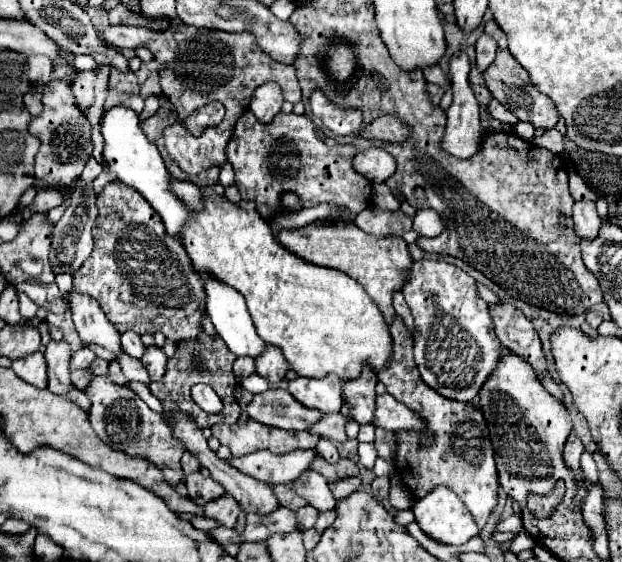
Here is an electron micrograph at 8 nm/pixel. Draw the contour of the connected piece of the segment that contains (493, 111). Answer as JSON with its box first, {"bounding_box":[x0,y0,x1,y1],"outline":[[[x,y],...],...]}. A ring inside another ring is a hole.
{"bounding_box":[488,99,518,125],"outline":[[[492,99],[492,103],[488,105],[488,111],[490,111],[490,115],[496,117],[500,123],[508,123],[508,125],[516,125],[516,123],[518,123],[518,117],[516,117],[512,111],[508,111],[504,105],[500,105],[496,99]]]}

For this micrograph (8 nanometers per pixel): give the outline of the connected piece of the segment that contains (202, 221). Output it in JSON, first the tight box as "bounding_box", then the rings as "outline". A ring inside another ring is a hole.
{"bounding_box":[182,195,390,381],"outline":[[[220,195],[202,197],[202,201],[204,211],[192,211],[190,221],[182,227],[184,249],[198,271],[208,271],[210,277],[218,277],[218,281],[242,293],[258,335],[266,343],[280,347],[282,355],[298,375],[320,379],[328,373],[336,373],[340,381],[348,381],[360,375],[364,363],[374,371],[386,367],[386,361],[390,359],[390,331],[376,303],[364,293],[360,283],[342,271],[310,265],[282,249],[278,239],[272,235],[270,225],[256,211],[254,201],[232,203]]]}

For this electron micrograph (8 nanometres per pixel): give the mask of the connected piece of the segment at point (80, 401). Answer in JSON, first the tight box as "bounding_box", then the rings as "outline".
{"bounding_box":[44,341,90,411],"outline":[[[50,341],[46,345],[44,357],[48,365],[48,389],[56,395],[66,395],[70,397],[78,407],[84,411],[90,409],[90,399],[84,391],[78,391],[70,383],[70,345],[66,341]]]}

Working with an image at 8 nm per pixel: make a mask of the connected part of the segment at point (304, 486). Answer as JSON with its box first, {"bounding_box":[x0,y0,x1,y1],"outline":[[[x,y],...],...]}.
{"bounding_box":[294,471,336,511],"outline":[[[304,471],[296,481],[294,481],[294,491],[302,495],[312,507],[318,511],[334,511],[336,509],[336,499],[328,489],[328,481],[318,475],[316,471]]]}

